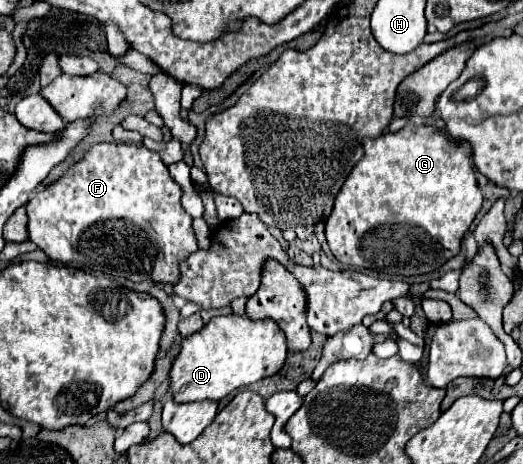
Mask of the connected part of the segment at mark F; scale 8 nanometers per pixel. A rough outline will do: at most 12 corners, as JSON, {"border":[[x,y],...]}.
{"border":[[95,144],[27,202],[29,240],[175,284],[197,252],[157,152]]}

